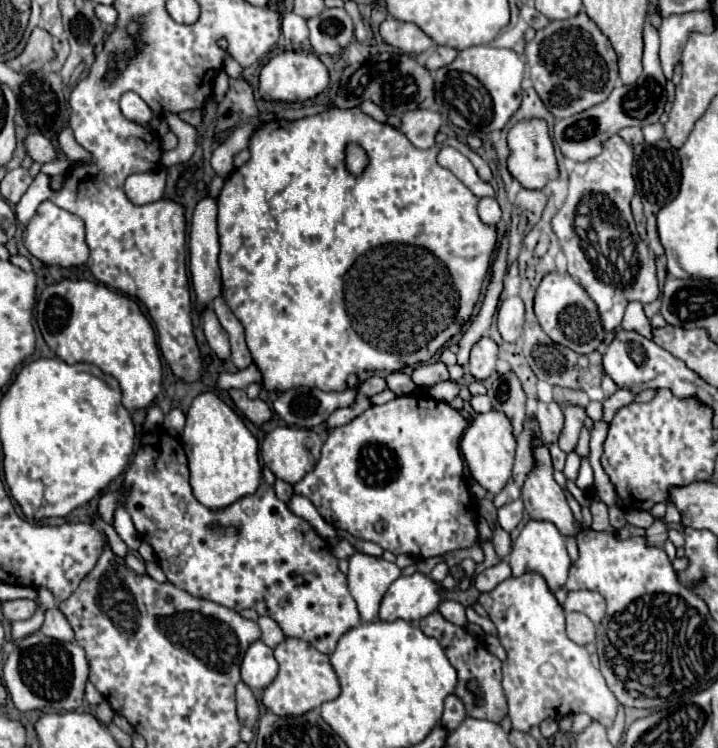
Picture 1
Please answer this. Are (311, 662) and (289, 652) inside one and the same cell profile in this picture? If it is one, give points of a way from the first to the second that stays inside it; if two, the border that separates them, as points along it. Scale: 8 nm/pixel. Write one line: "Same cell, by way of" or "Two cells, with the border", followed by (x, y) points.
Same cell, by way of (299, 664)

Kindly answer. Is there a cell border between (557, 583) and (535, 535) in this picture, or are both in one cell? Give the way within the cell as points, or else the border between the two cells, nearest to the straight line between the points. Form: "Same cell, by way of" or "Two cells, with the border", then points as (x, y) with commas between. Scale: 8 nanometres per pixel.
Same cell, by way of (542, 561)

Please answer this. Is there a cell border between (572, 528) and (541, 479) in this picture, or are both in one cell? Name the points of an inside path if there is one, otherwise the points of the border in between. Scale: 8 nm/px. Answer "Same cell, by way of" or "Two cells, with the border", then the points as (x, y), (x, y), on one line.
Same cell, by way of (554, 504)

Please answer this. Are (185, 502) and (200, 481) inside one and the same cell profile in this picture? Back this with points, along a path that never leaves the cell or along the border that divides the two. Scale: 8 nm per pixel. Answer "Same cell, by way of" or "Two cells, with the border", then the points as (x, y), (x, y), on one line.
Two cells, with the border (183, 446), (188, 459), (190, 486), (196, 500), (206, 506), (206, 508), (211, 508), (215, 511), (227, 508), (234, 502)

